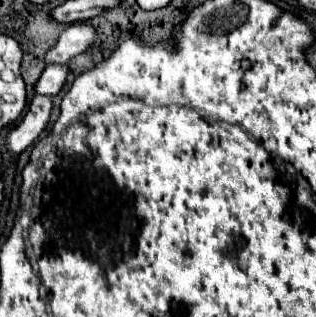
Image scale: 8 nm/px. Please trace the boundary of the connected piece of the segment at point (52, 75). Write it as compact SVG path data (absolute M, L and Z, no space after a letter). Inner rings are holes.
M50 66L50 68L44 68L40 80L34 84L34 94L56 96L62 90L62 86L64 86L66 76L68 76L68 66Z

